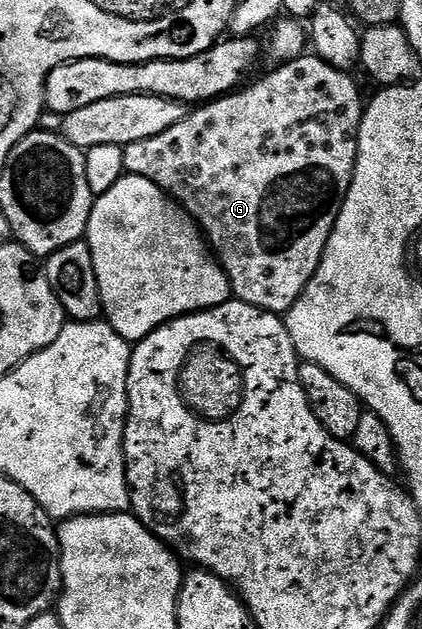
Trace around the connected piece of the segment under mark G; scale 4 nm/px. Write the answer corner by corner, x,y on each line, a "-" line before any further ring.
314,55
297,57
294,61
275,67
272,73
265,74
251,86
248,84
238,91
228,93
226,97
192,108
187,117
181,119
181,123
169,127
169,131
161,131
161,135
153,135
153,139
137,139
137,143
122,146
126,172
132,177
149,179
186,209
187,214
199,226
219,264
227,272
232,294
240,301
264,309
266,313
286,315
293,303
297,303
321,263
323,252
329,243
329,235
337,223
343,200
351,186
355,174
355,160
359,154
359,128
365,108
365,97
359,94
359,85
351,76
350,72
333,67

